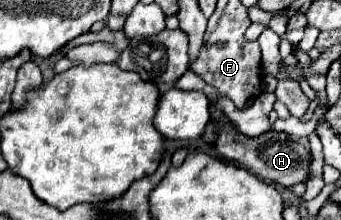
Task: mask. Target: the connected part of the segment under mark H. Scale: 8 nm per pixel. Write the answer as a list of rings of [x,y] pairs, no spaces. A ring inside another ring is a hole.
[[[210,106],[210,114],[212,118],[220,120],[218,124],[218,142],[216,142],[216,150],[218,154],[228,160],[228,162],[238,162],[238,166],[250,170],[252,174],[256,174],[262,180],[270,180],[276,182],[284,188],[292,186],[292,184],[304,184],[310,180],[310,164],[312,164],[312,154],[306,152],[306,148],[294,140],[290,140],[284,132],[276,132],[276,130],[268,130],[258,138],[248,138],[244,134],[240,134],[236,128],[232,128],[232,124],[228,122],[226,116],[222,116],[220,110],[216,110],[214,106]]]

